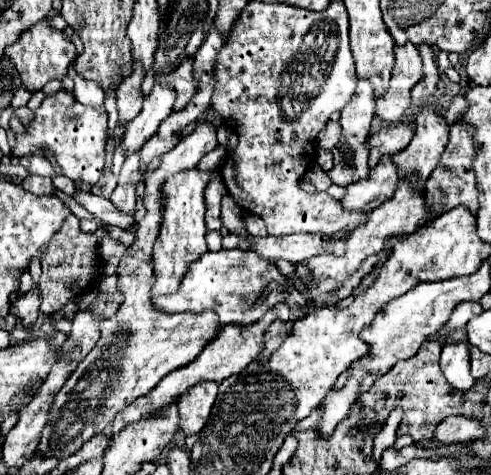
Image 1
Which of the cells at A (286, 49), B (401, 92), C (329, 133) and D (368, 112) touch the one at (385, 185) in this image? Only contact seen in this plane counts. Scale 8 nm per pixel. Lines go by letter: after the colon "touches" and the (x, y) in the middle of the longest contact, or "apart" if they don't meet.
A: touches (352, 209)
B: apart
C: apart
D: touches (361, 179)

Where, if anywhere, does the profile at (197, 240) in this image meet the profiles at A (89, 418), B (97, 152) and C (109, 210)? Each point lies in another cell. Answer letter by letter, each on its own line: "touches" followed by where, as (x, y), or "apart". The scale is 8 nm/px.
A: touches (163, 205)
B: apart
C: apart

